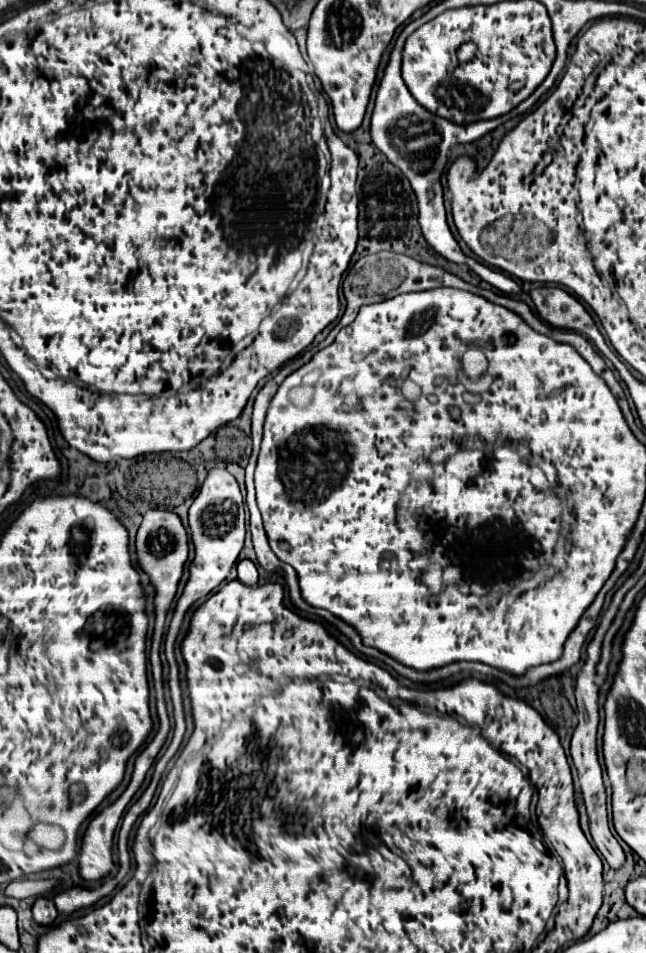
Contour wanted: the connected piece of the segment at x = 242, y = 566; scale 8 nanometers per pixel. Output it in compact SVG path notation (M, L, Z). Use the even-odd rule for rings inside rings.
M242 559L238 563L238 581L248 585L248 587L256 587L258 571L256 571L256 565L250 559Z

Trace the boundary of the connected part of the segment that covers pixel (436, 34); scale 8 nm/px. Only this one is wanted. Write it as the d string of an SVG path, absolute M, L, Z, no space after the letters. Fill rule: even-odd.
M502 1L498 5L450 9L416 29L404 45L402 77L406 87L422 107L458 125L468 125L512 111L522 99L530 95L530 91L534 91L542 83L542 79L546 79L554 57L556 47L546 7L538 1ZM466 41L474 41L478 45L478 55L470 63L460 65L456 51Z

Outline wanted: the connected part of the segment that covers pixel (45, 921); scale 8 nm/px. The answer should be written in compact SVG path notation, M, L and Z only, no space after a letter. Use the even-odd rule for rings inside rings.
M38 897L36 903L32 905L32 915L34 915L34 921L38 925L52 925L58 917L58 911L54 907L54 903L46 897Z

